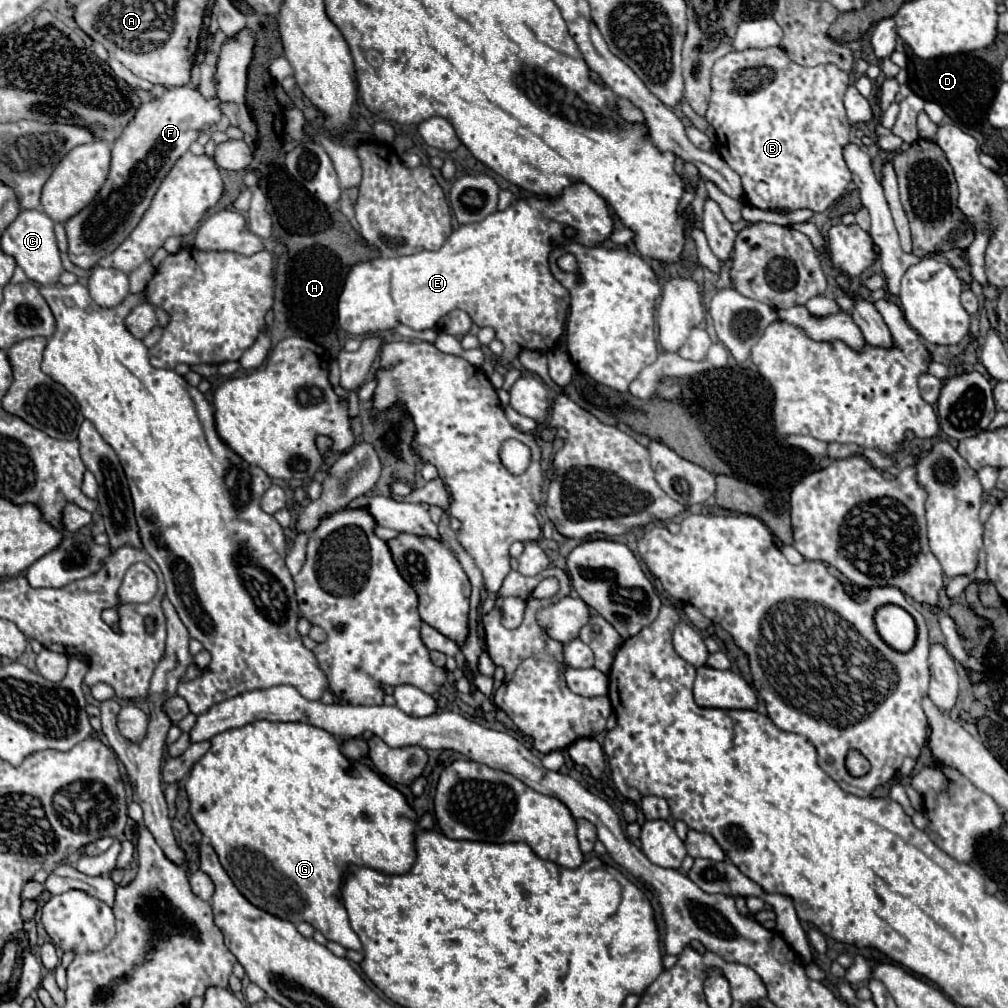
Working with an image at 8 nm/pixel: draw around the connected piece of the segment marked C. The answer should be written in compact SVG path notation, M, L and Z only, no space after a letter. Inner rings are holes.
M21 210L21 214L15 218L15 222L3 232L1 248L5 254L15 258L17 266L23 268L23 272L27 274L29 280L43 284L43 286L59 282L59 276L63 272L63 264L61 264L61 254L59 254L57 240L53 234L53 220L45 212Z

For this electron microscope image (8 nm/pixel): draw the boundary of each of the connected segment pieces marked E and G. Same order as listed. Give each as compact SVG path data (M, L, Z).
M573 184L555 200L517 200L503 212L487 216L483 222L459 226L437 252L419 252L399 258L375 258L351 266L343 290L337 302L337 320L341 330L353 336L375 336L393 330L398 324L411 326L413 330L427 330L437 324L439 318L459 308L465 310L471 320L483 328L491 326L497 338L503 342L503 364L509 364L523 350L547 352L563 334L565 316L569 308L569 292L561 290L561 284L549 270L549 252L555 244L569 242L563 230L571 226L577 230L575 242L597 246L613 232L613 218L603 198L595 194L587 184Z
M257 720L253 724L247 724L243 728L233 728L233 730L225 730L217 736L211 738L211 750L193 766L187 782L185 782L185 790L189 794L191 800L191 816L195 820L195 824L199 826L201 834L207 836L209 844L215 848L221 866L225 868L225 872L229 874L229 878L233 880L235 888L257 908L283 918L287 922L299 924L299 922L309 922L315 930L319 930L327 940L333 940L337 944L341 944L347 950L357 950L361 952L361 940L359 936L353 932L353 928L349 926L349 918L347 918L347 910L341 902L341 876L345 874L345 870L349 868L349 864L355 866L365 866L365 868L373 868L379 870L383 874L407 874L407 870L411 870L413 862L415 862L415 828L417 828L417 814L415 810L407 804L405 796L391 786L387 780L383 780L373 768L369 768L363 762L349 762L341 750L337 740L321 730L315 728L311 724L301 724L301 722L269 722L269 720Z

